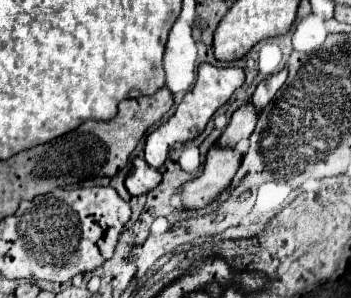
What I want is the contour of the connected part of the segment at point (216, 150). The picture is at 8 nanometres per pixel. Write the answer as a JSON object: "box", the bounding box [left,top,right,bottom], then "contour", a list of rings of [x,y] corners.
{"box":[176,145,242,209],"contour":[[[212,145],[206,155],[202,175],[182,187],[182,193],[176,195],[176,203],[188,209],[204,209],[208,203],[218,199],[218,195],[230,185],[240,163],[242,153],[238,149]]]}

